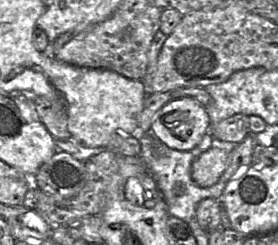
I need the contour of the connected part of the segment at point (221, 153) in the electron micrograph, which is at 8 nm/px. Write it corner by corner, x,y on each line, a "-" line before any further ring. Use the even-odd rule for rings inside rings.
213,139
213,145
208,150
198,154
192,163
191,177
194,183
199,187
210,187
218,182
226,168
229,154
230,146
220,144

